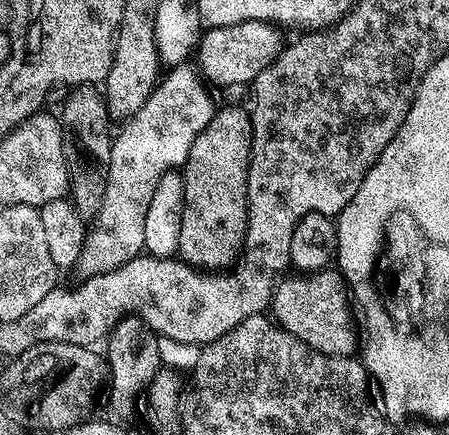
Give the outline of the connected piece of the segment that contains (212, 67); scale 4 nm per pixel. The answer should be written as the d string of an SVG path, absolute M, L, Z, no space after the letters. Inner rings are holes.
M259 20L242 22L219 28L207 27L198 42L198 68L201 79L207 85L219 84L230 88L233 84L253 85L254 79L278 57L284 47L284 40L277 36L275 29ZM202 71L202 74L201 72Z

